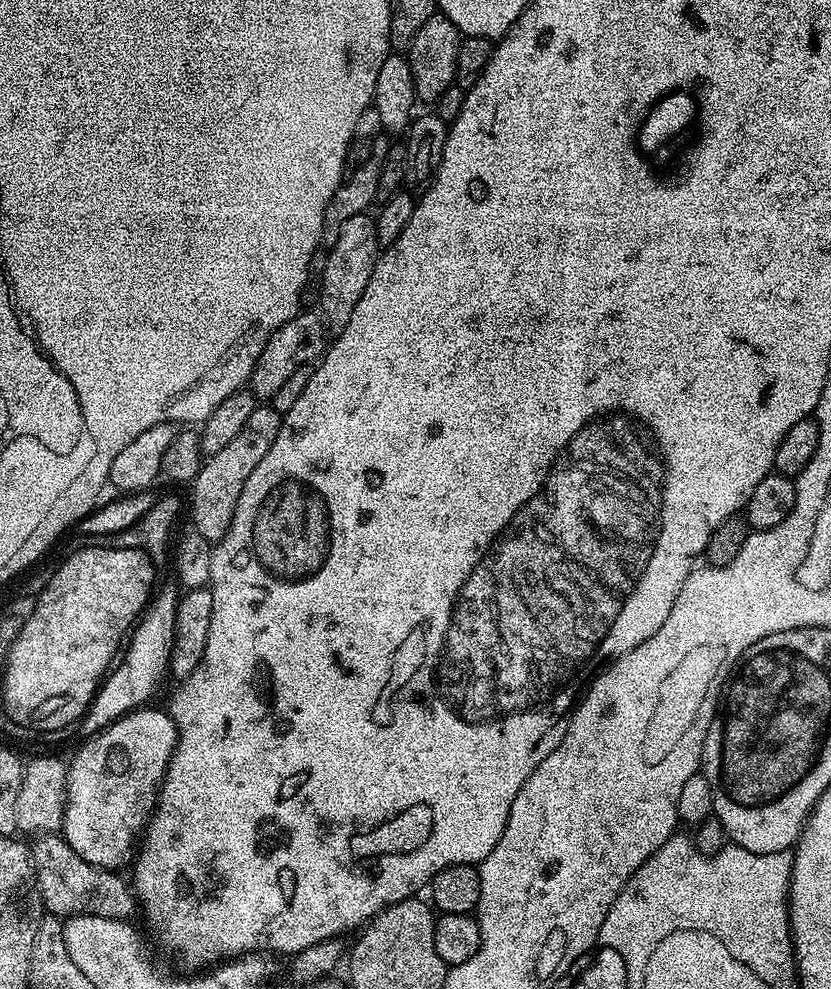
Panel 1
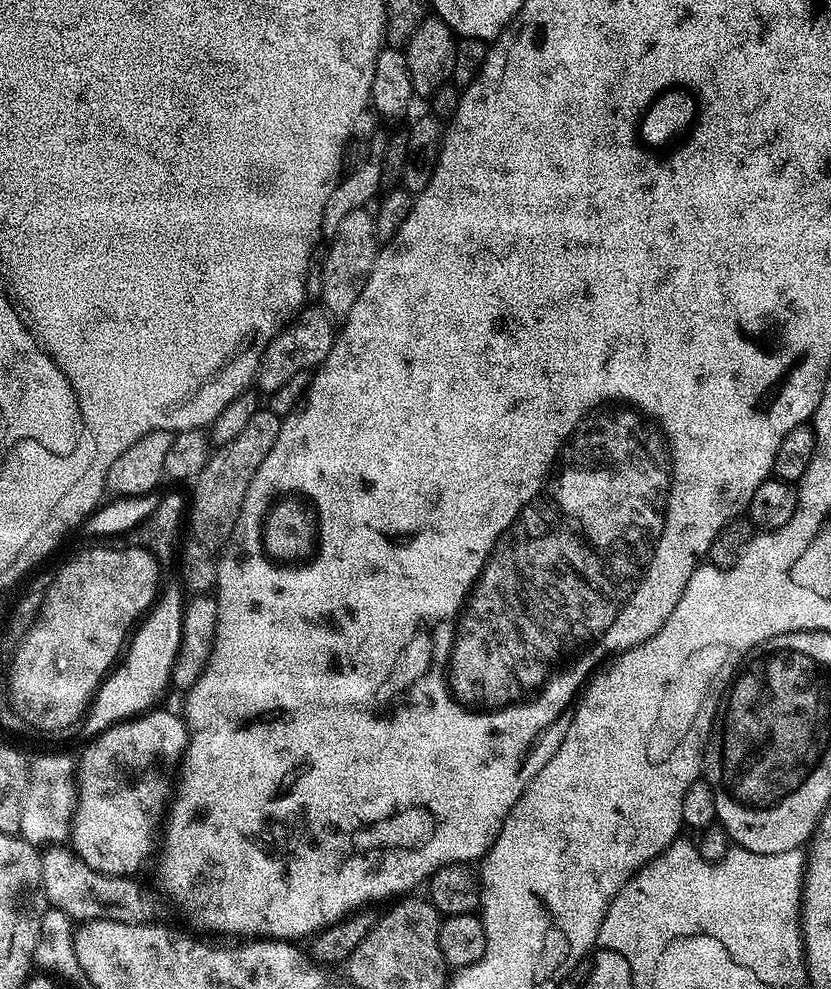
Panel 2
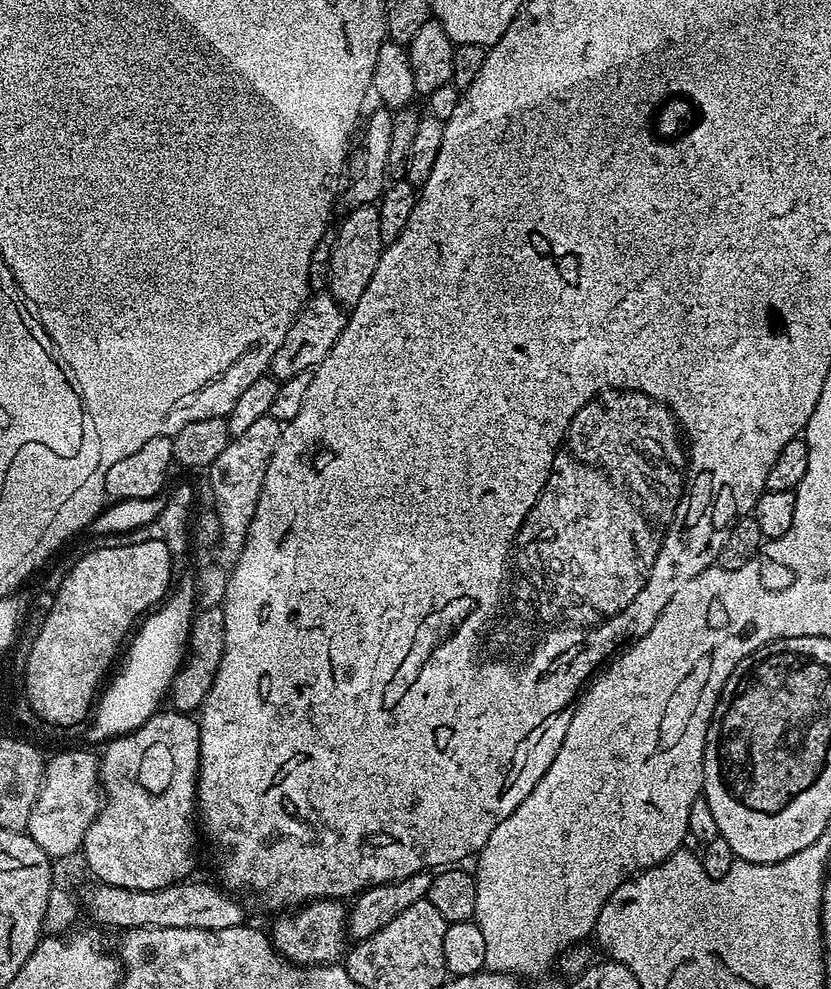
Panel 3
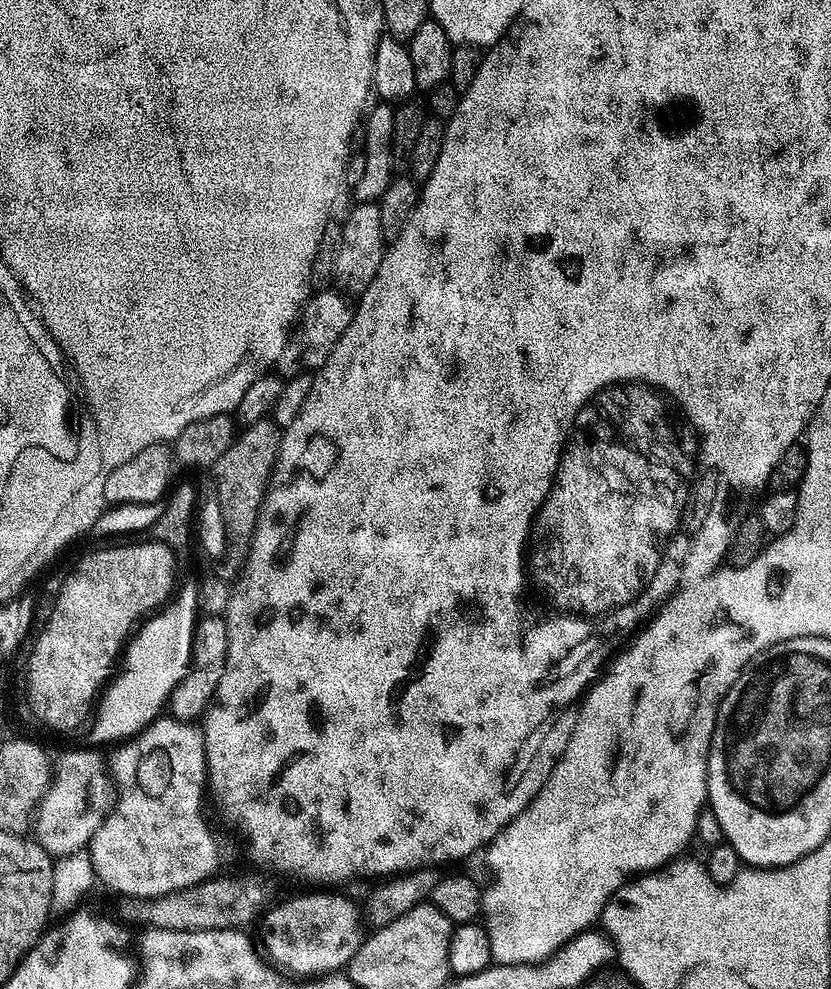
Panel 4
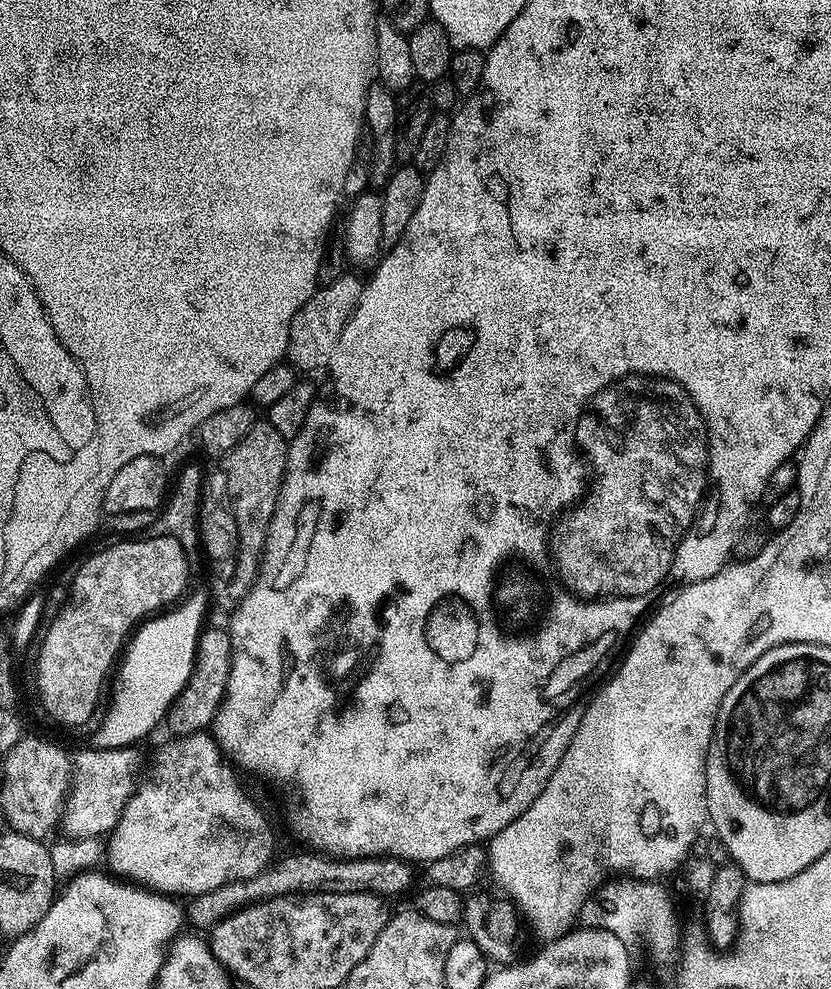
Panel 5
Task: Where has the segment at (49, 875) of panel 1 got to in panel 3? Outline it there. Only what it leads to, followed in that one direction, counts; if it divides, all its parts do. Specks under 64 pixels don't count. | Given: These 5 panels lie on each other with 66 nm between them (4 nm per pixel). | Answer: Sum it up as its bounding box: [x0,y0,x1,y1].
[78,882,245,930]

